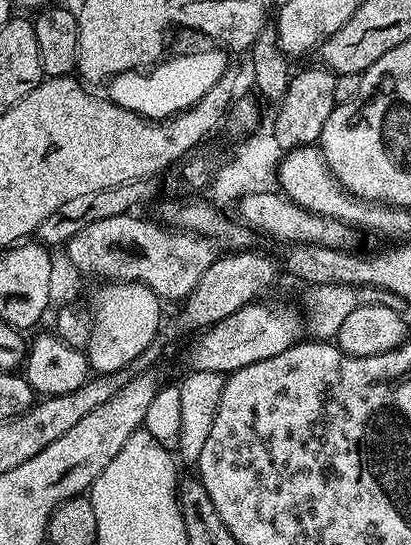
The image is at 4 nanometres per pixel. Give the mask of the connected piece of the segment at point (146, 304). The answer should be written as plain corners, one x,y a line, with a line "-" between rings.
110,281
94,295
94,309
92,308
93,327
91,329
88,346
88,358
91,368
103,375
111,375
128,366
148,345
158,333
163,322
163,300
156,292
148,289
142,283
123,283

